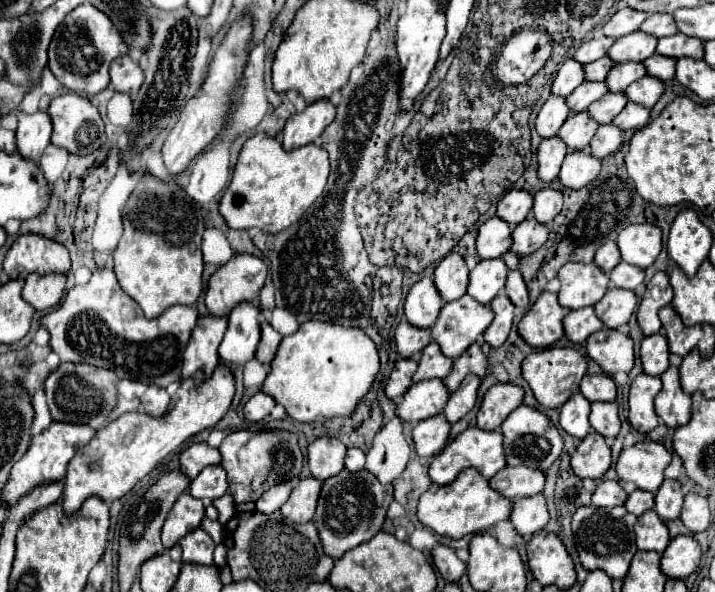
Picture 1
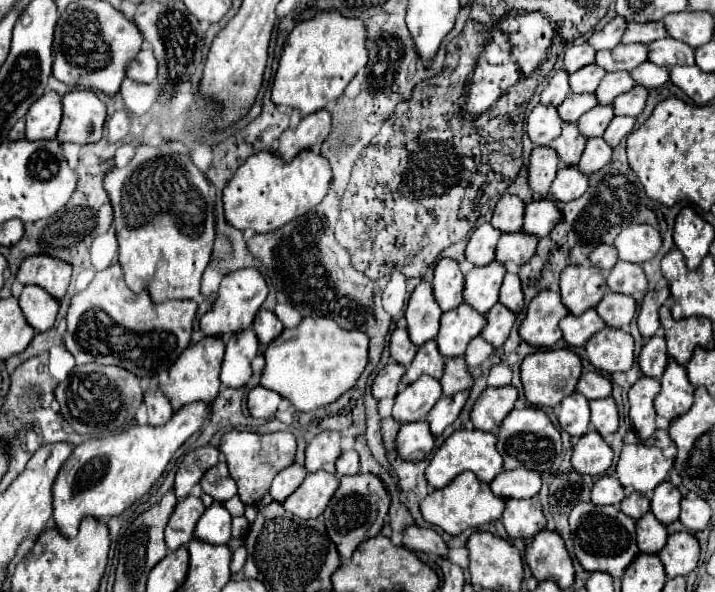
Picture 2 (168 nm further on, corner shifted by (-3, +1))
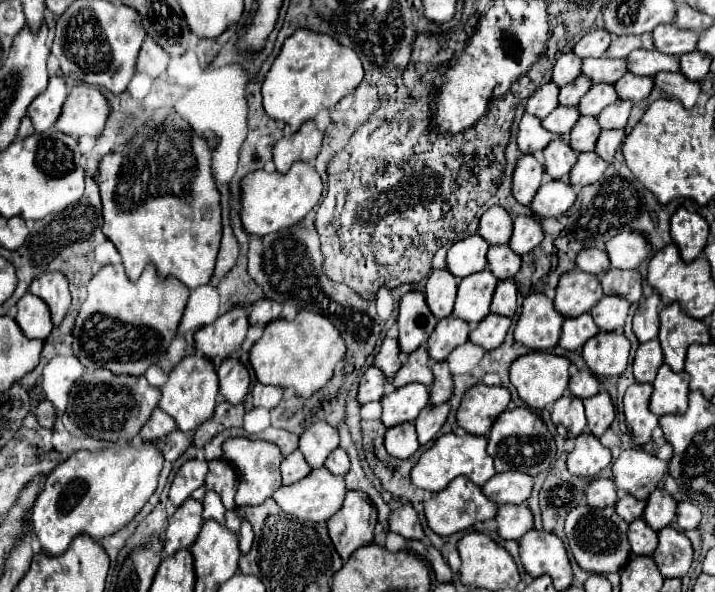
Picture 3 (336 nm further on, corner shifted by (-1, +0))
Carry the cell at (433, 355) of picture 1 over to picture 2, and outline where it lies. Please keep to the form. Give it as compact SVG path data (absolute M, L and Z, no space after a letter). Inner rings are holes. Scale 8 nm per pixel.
M429 340L423 346L419 346L417 356L413 358L413 362L407 368L401 382L403 382L403 386L407 386L407 384L415 382L423 374L429 374L429 376L439 380L441 374L443 374L443 368L445 368L445 358L439 354L435 340Z

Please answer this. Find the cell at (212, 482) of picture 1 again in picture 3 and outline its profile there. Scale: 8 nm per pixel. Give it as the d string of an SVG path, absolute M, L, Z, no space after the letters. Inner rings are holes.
M225 459L209 461L209 473L205 479L205 487L219 493L225 509L235 509L235 469Z

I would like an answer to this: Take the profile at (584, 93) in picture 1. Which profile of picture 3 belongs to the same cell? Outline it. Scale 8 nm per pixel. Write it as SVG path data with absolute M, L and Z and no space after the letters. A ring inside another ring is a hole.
M559 105L555 111L551 111L551 113L541 121L541 125L543 125L547 131L551 131L553 135L563 135L563 137L567 137L577 119L579 119L579 107L563 107L563 105Z

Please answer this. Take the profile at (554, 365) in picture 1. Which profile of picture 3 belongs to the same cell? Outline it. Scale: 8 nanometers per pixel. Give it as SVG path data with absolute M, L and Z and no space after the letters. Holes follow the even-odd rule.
M529 351L529 353L521 355L519 359L515 359L515 363L511 365L509 377L525 405L529 405L531 409L545 409L545 407L553 405L567 391L569 365L571 365L571 361L567 357L541 353L541 351Z

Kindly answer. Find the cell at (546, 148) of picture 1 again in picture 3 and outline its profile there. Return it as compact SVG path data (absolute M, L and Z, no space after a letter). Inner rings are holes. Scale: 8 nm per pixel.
M523 155L513 173L513 195L519 203L529 205L543 183L543 163L535 155Z

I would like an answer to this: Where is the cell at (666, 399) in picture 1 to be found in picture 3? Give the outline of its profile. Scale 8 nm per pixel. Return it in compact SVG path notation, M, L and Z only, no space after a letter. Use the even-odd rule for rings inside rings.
M665 363L659 367L657 379L653 381L653 395L649 409L663 417L667 413L683 413L687 411L687 395L689 395L689 375L685 371L675 373Z

